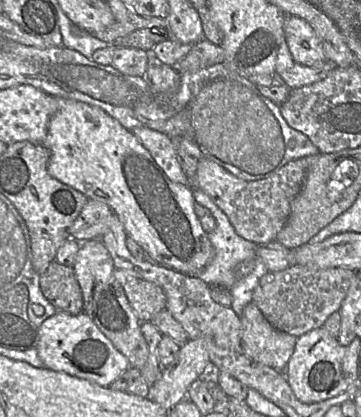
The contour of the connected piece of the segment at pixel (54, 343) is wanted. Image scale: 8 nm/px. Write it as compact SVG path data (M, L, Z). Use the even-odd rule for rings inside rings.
M58 311L47 318L39 327L36 350L45 368L86 379L103 387L109 387L130 368L127 357L115 348L84 312L73 315Z

